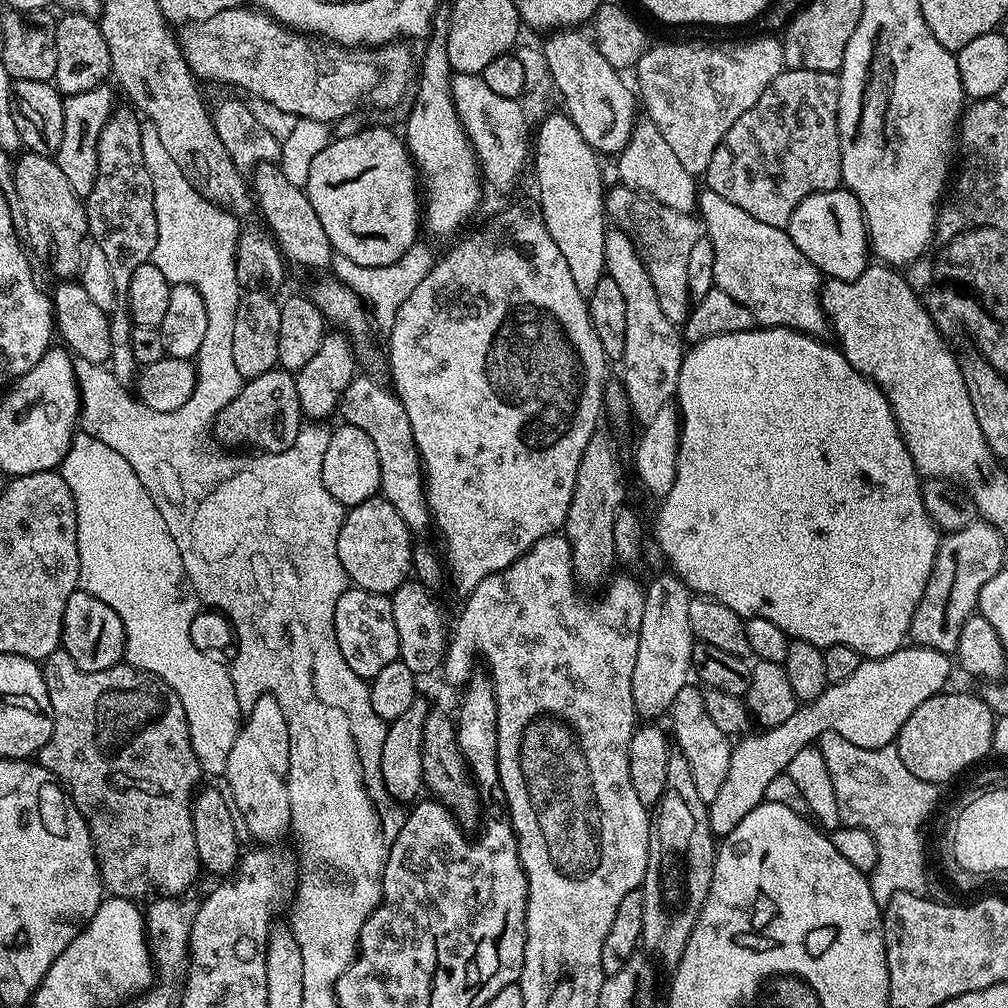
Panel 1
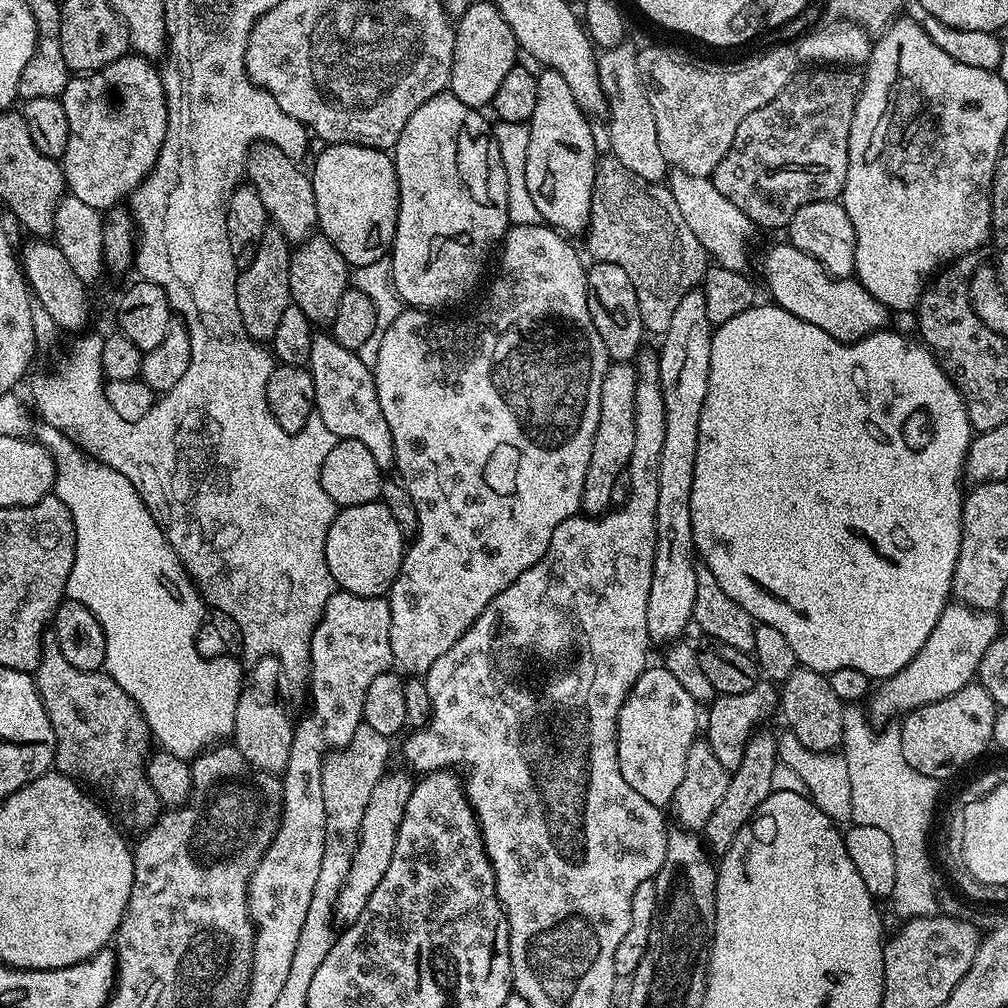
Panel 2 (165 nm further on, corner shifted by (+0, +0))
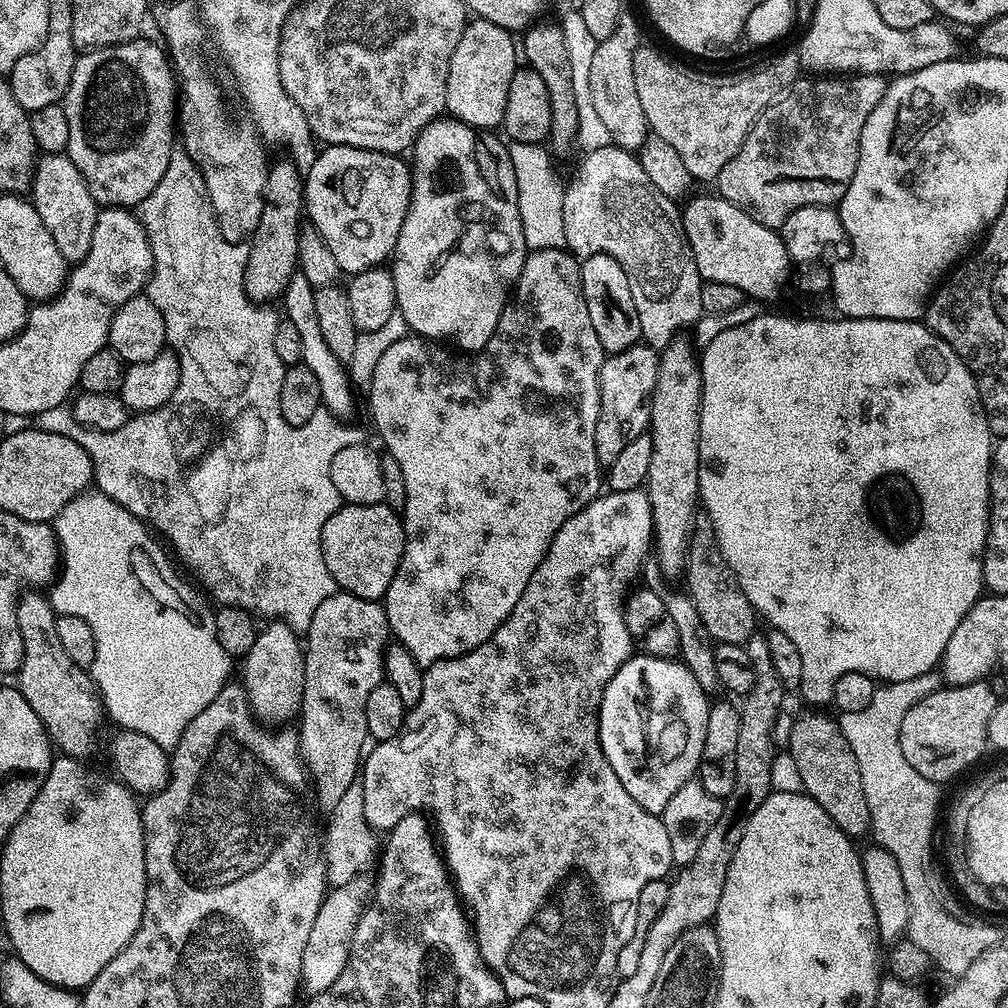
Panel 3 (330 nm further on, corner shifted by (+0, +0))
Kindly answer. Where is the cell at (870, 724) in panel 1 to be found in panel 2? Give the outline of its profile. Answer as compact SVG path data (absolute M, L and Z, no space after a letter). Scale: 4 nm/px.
M950 602L942 610L934 630L930 630L930 638L914 654L914 658L898 674L888 677L879 685L880 688L871 693L872 712L880 722L888 722L891 716L907 714L913 708L921 708L924 704L938 702L942 698L950 698L967 684L973 683L979 673L982 654L1001 635L1002 625L995 611L977 612L967 604Z

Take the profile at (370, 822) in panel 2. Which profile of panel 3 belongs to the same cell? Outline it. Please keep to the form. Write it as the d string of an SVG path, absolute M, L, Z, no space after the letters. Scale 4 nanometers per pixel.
M363 879L354 880L341 888L332 888L324 897L322 906L318 910L318 918L314 918L314 926L310 929L310 938L306 938L306 951L302 954L300 983L303 991L304 989L308 991L309 997L314 997L322 990L334 986L334 978L338 978L338 974L342 974L346 966L354 930L370 896L369 885L367 888L364 883Z

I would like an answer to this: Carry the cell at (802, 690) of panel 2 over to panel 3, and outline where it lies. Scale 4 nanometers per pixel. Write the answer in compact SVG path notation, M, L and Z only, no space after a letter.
M828 716L796 718L792 723L786 751L798 765L798 774L802 774L804 792L814 798L814 802L818 802L818 806L822 806L830 818L834 818L834 826L850 837L867 837L872 830L870 806L862 790L862 774L858 770L854 750L850 750L850 742L846 742L839 723Z

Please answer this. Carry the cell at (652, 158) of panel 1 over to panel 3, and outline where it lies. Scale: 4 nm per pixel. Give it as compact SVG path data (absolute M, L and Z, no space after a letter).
M628 10L621 11L618 26L614 26L610 38L599 41L590 65L589 88L594 111L612 135L612 143L631 153L639 150L650 135L646 114L642 114L642 101L638 98L638 89L634 87L632 55L641 46L640 28L635 18Z

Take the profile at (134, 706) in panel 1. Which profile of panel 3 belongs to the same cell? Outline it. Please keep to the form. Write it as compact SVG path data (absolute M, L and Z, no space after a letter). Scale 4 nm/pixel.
M28 590L16 601L16 621L18 622L18 634L22 636L22 666L18 673L18 687L26 702L38 714L38 718L44 723L44 729L48 732L48 739L63 755L77 758L87 757L87 752L92 748L92 727L102 720L102 701L97 693L92 677L85 669L75 664L66 650L62 650L62 642L58 638L56 629L57 613L52 609L51 599L44 596L40 590Z

